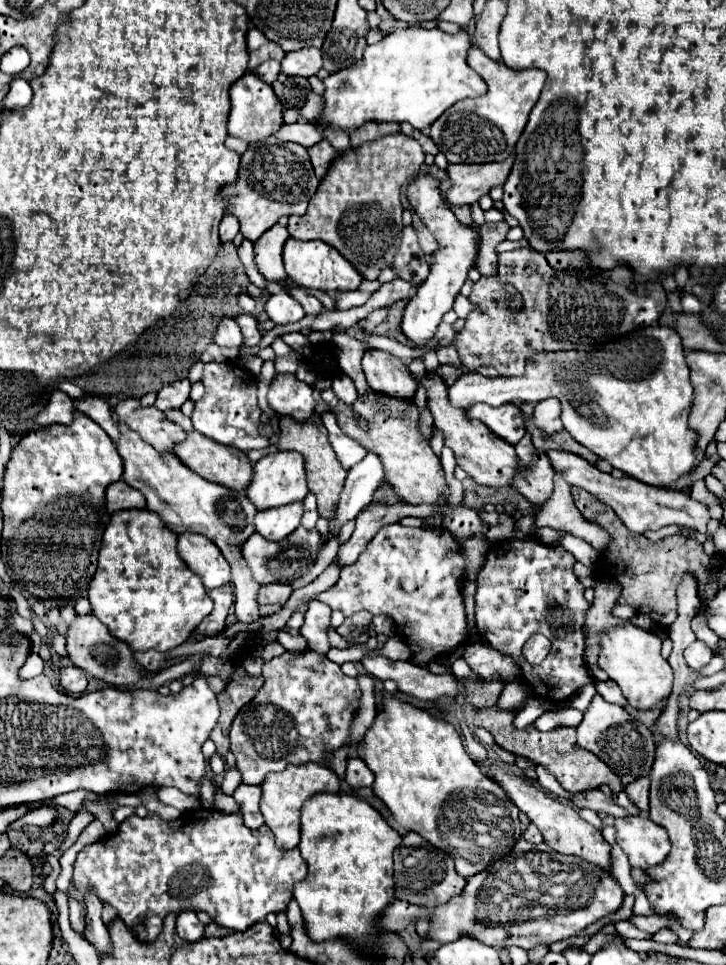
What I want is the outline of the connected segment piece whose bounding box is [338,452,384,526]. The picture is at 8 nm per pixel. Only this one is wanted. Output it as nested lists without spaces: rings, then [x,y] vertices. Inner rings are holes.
[[[368,452],[366,458],[348,472],[338,504],[338,526],[358,516],[358,512],[370,502],[374,492],[380,488],[382,480],[384,480],[382,460],[378,458],[378,454]]]

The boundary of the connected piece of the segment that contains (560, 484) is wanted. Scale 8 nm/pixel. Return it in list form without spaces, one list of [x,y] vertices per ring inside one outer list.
[[[558,472],[554,476],[554,494],[550,502],[536,512],[534,526],[536,528],[550,526],[550,528],[558,528],[564,532],[572,532],[574,536],[580,536],[582,540],[586,540],[598,552],[602,552],[606,542],[610,542],[610,536],[600,526],[586,522],[582,514],[578,514],[572,502],[572,496],[570,496],[570,484],[564,482],[562,474]]]

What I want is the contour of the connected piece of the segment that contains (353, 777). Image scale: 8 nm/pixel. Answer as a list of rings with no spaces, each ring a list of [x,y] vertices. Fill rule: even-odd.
[[[348,758],[346,760],[346,782],[352,788],[362,788],[362,786],[372,786],[374,774],[368,770],[368,766],[360,758]]]

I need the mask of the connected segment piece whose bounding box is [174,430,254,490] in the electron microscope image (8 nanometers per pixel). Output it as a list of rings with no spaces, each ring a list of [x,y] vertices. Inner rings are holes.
[[[196,430],[188,432],[186,440],[174,448],[174,454],[180,458],[180,462],[184,466],[188,466],[192,472],[202,476],[204,480],[216,482],[230,490],[246,490],[246,486],[250,486],[250,478],[254,478],[252,476],[254,466],[242,450],[234,450],[232,446],[222,446],[222,444],[198,434]]]

